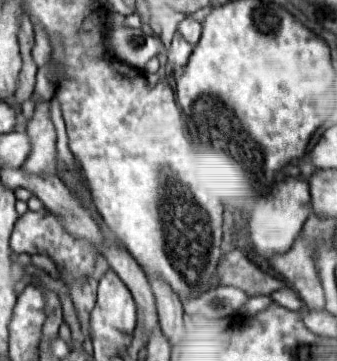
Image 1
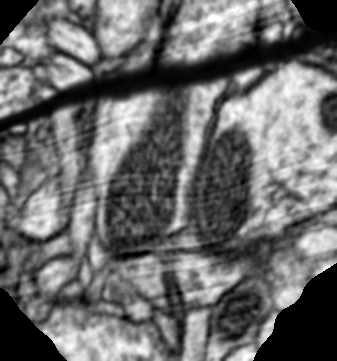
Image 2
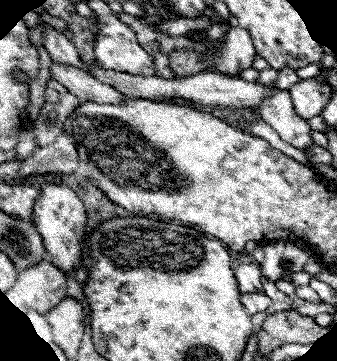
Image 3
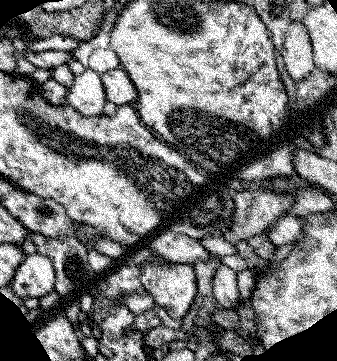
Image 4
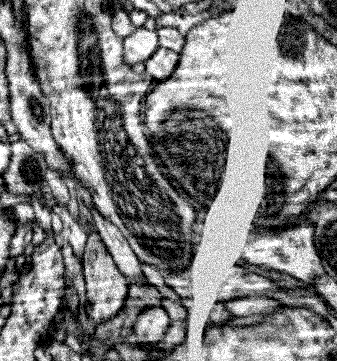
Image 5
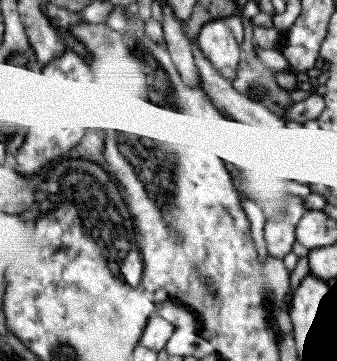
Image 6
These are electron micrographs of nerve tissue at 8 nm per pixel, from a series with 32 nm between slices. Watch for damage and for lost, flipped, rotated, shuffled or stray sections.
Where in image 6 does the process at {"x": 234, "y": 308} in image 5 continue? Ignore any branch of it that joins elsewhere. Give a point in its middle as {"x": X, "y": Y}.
{"x": 95, "y": 11}

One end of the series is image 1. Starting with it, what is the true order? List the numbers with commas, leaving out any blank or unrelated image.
1, 3, 6, 2, 4, 5

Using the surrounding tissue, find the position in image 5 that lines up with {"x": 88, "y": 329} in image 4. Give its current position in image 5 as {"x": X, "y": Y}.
{"x": 23, "y": 262}

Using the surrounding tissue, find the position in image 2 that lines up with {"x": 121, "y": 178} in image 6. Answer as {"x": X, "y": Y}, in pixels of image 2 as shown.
{"x": 189, "y": 193}

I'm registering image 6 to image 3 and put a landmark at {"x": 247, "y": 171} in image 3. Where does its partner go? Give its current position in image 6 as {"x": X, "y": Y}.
{"x": 215, "y": 232}

